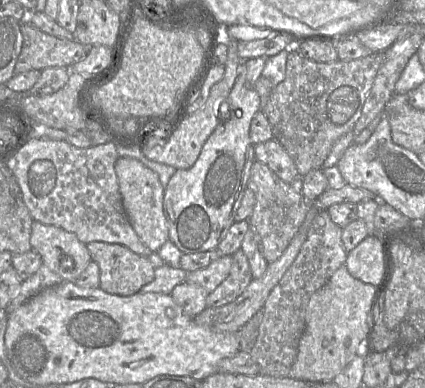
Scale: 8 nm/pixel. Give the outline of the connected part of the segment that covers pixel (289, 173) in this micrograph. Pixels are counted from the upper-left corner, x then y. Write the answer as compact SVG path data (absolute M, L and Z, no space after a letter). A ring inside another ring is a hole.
M277 140L254 145L254 155L256 161L266 164L286 184L297 185L300 181L292 158Z

